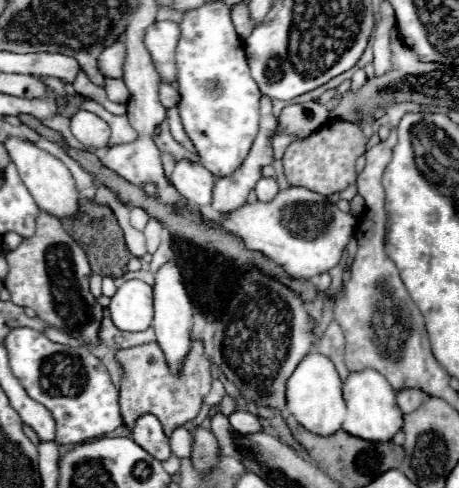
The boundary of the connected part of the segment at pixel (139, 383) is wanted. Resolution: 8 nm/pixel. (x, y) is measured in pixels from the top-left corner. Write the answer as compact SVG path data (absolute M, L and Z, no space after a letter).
M191 339L191 351L187 353L187 359L183 361L183 367L179 373L171 373L167 367L167 359L159 347L159 343L151 341L139 347L131 349L119 349L117 351L117 363L121 365L121 385L119 385L119 407L121 417L127 427L135 425L135 419L139 415L155 415L167 437L171 437L171 431L175 427L185 425L187 421L195 419L201 411L203 399L211 391L211 361L205 353L205 345L199 339Z

